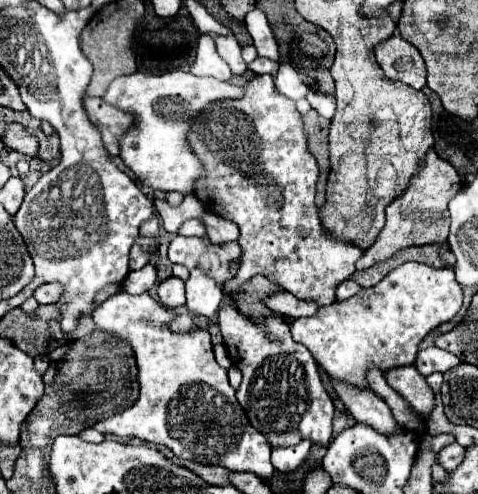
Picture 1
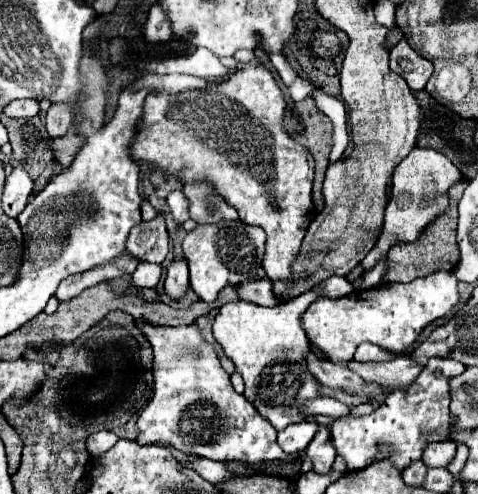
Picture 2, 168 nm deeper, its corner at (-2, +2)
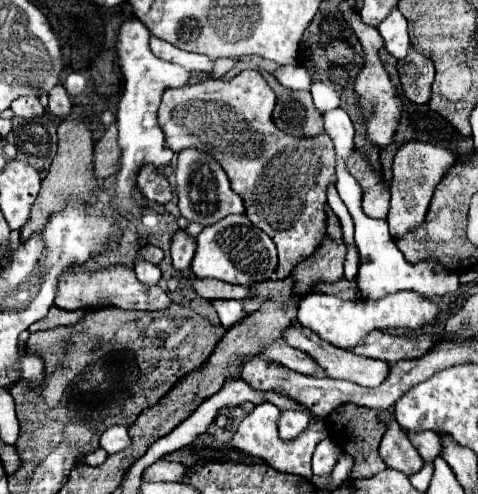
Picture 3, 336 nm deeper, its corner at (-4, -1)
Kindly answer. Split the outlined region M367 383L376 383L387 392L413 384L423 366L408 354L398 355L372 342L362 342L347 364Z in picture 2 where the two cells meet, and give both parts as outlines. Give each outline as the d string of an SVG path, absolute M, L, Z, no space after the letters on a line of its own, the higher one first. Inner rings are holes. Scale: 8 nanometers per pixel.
M362 342L358 345L358 348L356 348L353 359L356 360L356 362L376 363L395 360L397 356L397 352L391 352L385 350L385 348L380 348L380 346L372 342Z
M408 354L398 355L395 360L387 362L363 363L353 359L347 367L365 382L376 383L387 392L413 384L423 368Z

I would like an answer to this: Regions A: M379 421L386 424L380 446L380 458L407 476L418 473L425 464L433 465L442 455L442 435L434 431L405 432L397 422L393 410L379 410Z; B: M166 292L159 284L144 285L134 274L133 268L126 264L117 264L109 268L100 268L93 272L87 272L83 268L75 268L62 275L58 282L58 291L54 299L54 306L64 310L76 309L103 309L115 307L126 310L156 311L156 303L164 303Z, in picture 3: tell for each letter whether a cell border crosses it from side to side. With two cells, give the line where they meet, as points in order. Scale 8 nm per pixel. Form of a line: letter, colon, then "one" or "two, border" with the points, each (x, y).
A: two, border (407, 432), (408, 440), (425, 463)
B: one

